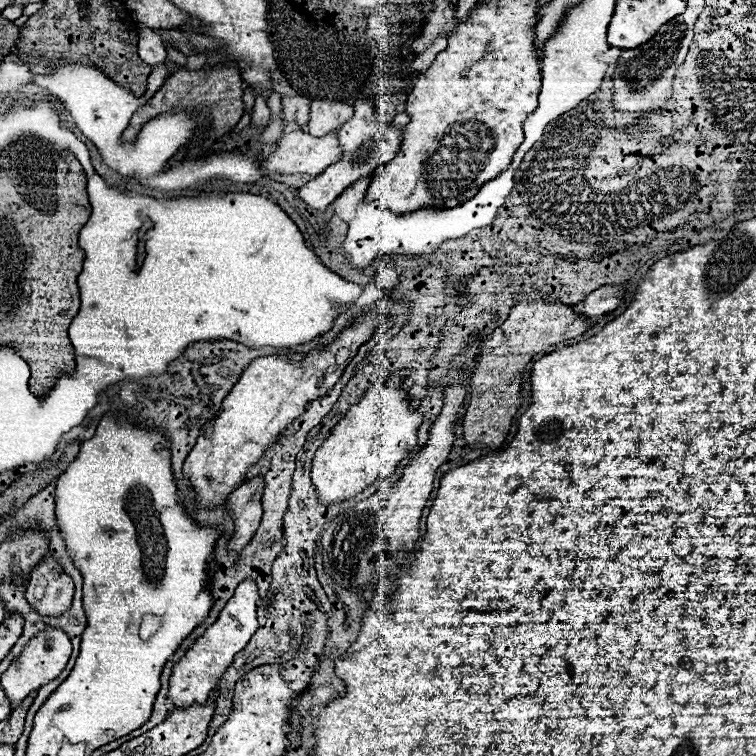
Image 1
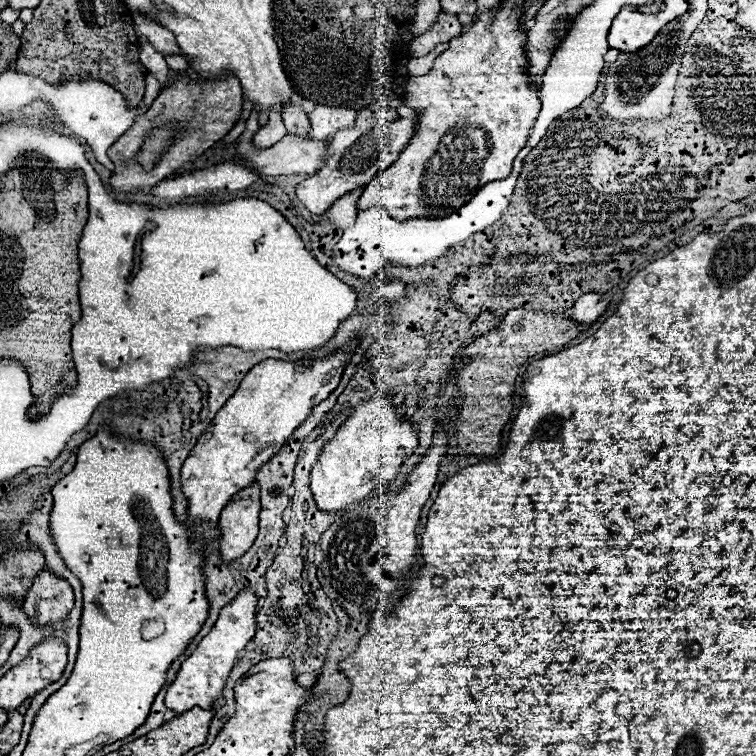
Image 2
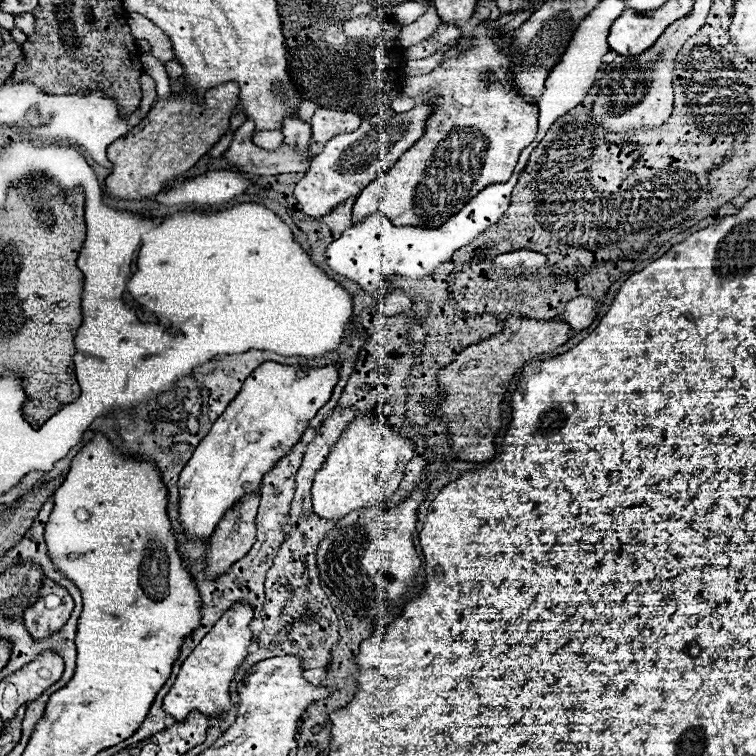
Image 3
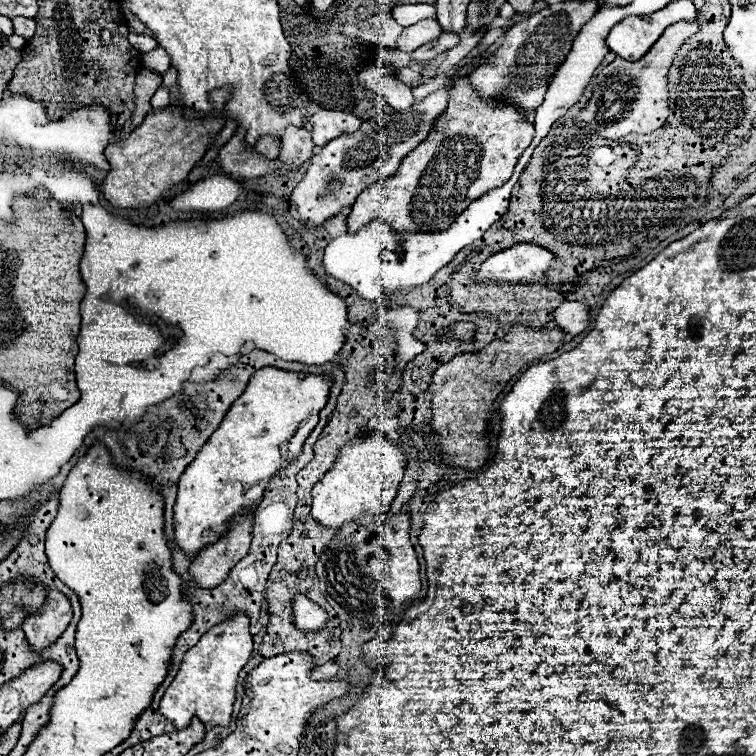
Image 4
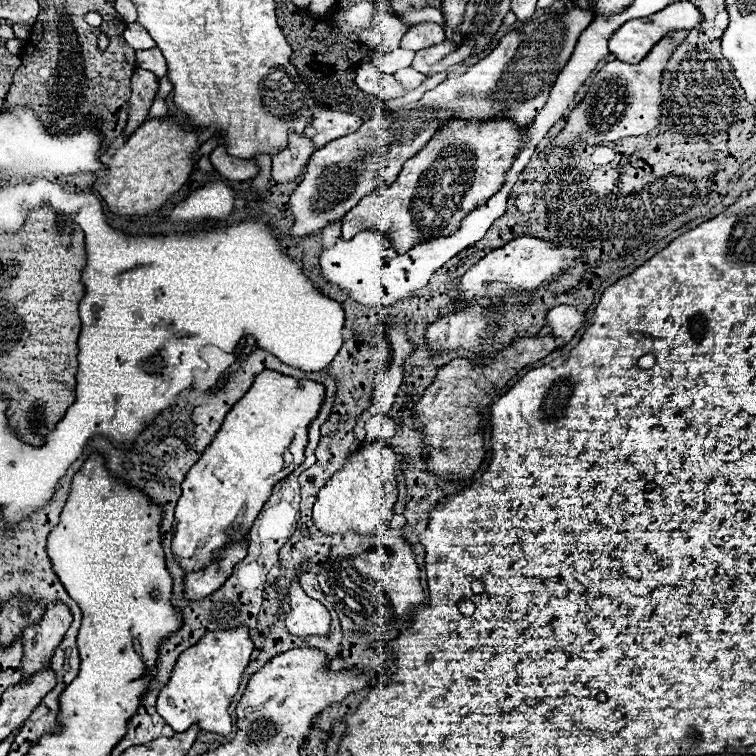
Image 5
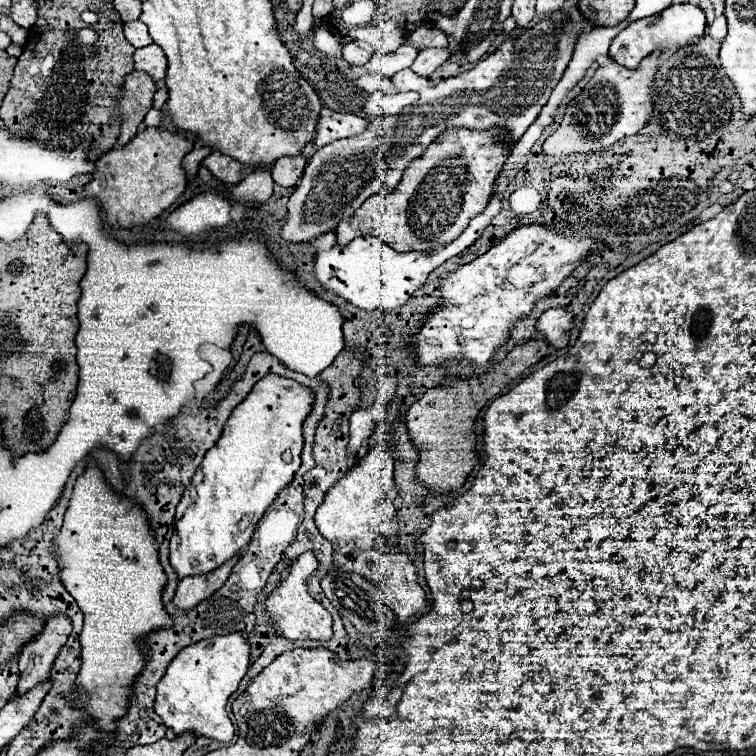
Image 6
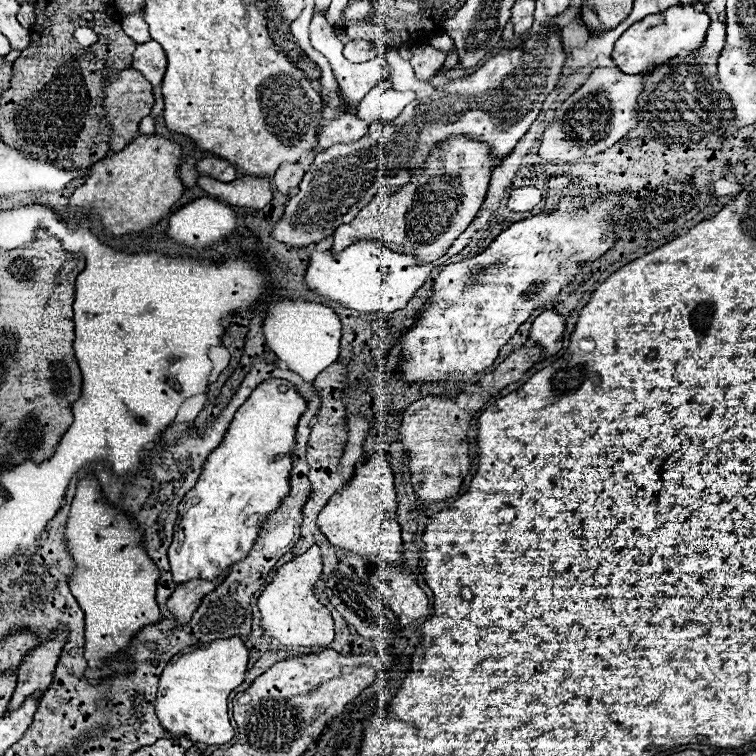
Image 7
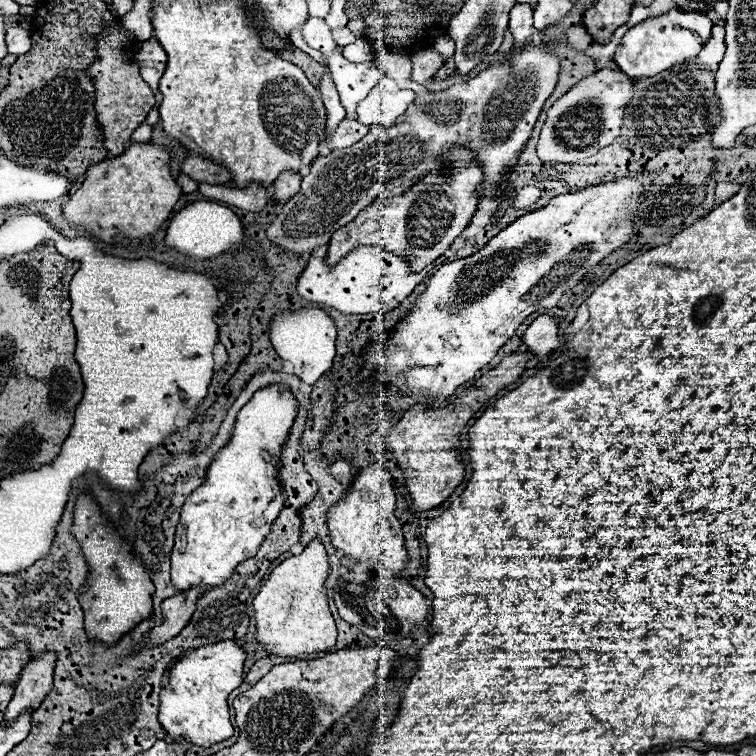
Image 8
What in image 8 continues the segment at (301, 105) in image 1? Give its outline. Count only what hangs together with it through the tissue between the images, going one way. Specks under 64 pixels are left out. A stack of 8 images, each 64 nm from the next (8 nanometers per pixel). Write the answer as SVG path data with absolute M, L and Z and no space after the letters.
M286 170L278 176L278 180L274 182L274 188L276 188L276 198L286 202L290 200L292 196L298 194L300 190L300 180L302 180L302 174L300 172L292 172L292 170Z

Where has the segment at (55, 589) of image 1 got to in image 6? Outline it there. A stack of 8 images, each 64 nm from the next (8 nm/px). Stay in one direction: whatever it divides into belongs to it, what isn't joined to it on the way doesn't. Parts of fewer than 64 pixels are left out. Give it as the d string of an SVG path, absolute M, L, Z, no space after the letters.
M56 614L46 620L44 628L24 644L20 662L20 680L18 692L24 694L26 690L34 688L38 682L44 682L50 676L50 668L54 658L58 656L60 648L66 644L68 634L72 630L72 622L66 614Z

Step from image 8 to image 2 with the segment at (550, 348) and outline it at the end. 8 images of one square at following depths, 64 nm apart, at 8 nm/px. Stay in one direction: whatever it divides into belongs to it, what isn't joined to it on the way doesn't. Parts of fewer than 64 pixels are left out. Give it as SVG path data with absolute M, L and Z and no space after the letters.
M596 292L584 294L570 308L570 316L578 318L578 322L582 322L584 326L588 326L588 324L596 322L596 318L610 306L610 302L612 302L612 298L606 296L606 294L596 294Z

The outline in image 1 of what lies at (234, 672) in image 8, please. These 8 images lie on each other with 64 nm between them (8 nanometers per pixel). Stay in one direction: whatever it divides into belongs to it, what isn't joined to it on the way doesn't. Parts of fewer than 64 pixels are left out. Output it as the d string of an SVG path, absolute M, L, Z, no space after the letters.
M246 578L238 584L230 602L220 610L216 622L188 648L188 652L178 660L170 674L170 692L168 698L176 708L188 708L192 702L206 702L208 694L216 690L218 680L234 660L234 656L244 650L246 642L258 630L256 622L256 602L258 602L258 586L252 578Z

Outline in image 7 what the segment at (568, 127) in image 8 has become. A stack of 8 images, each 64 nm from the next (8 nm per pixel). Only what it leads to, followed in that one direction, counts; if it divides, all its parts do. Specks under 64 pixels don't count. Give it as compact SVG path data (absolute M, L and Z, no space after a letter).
M596 68L586 84L574 92L562 106L556 110L556 118L550 128L544 132L544 140L540 146L540 158L554 158L556 164L574 162L582 156L594 156L616 144L622 136L626 136L632 128L638 126L640 106L638 96L642 94L642 86L650 72L642 74L626 74L620 68Z

